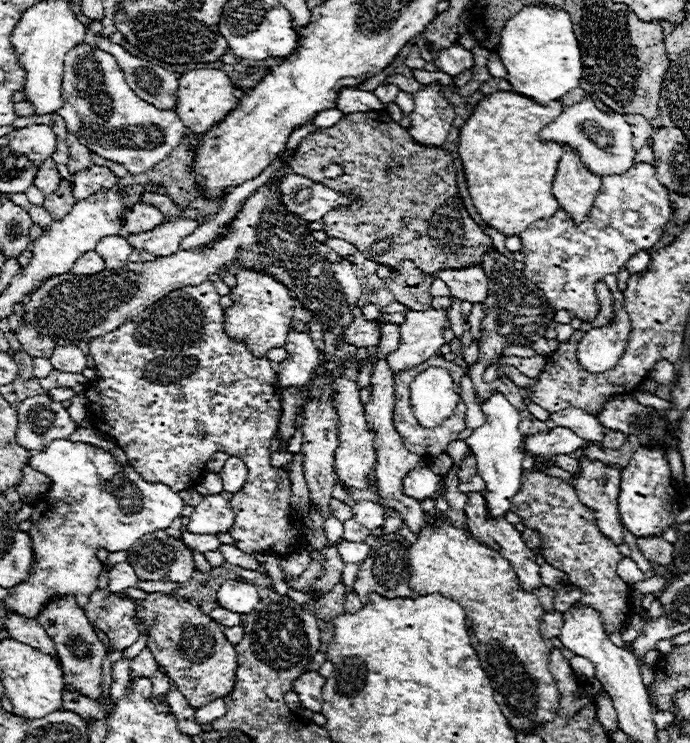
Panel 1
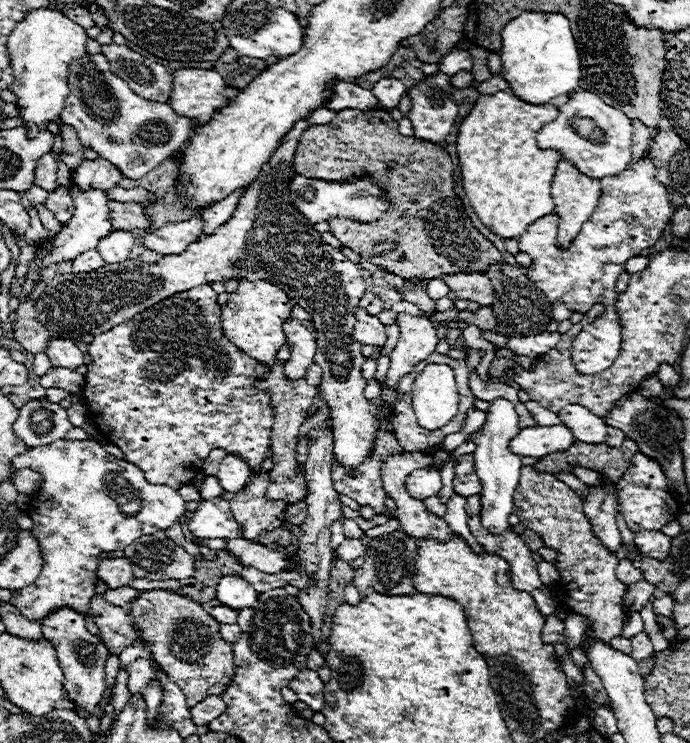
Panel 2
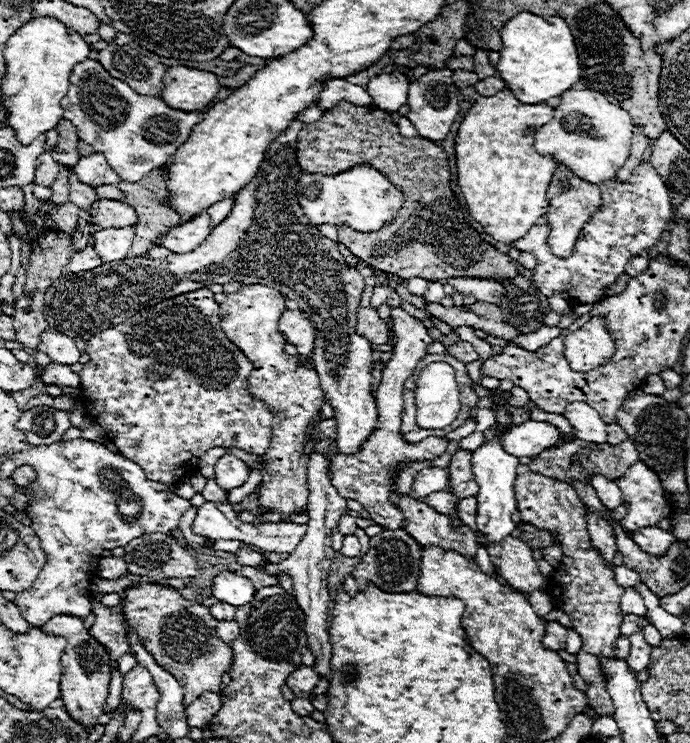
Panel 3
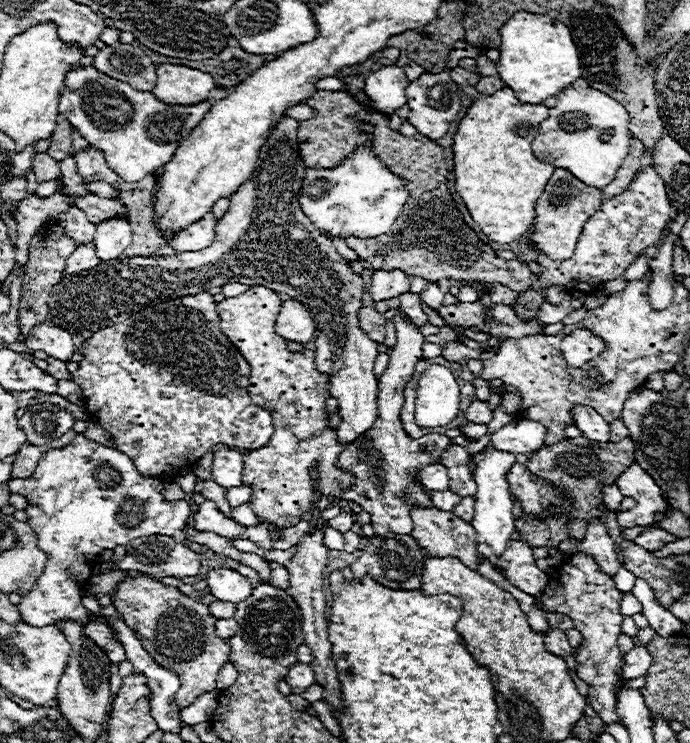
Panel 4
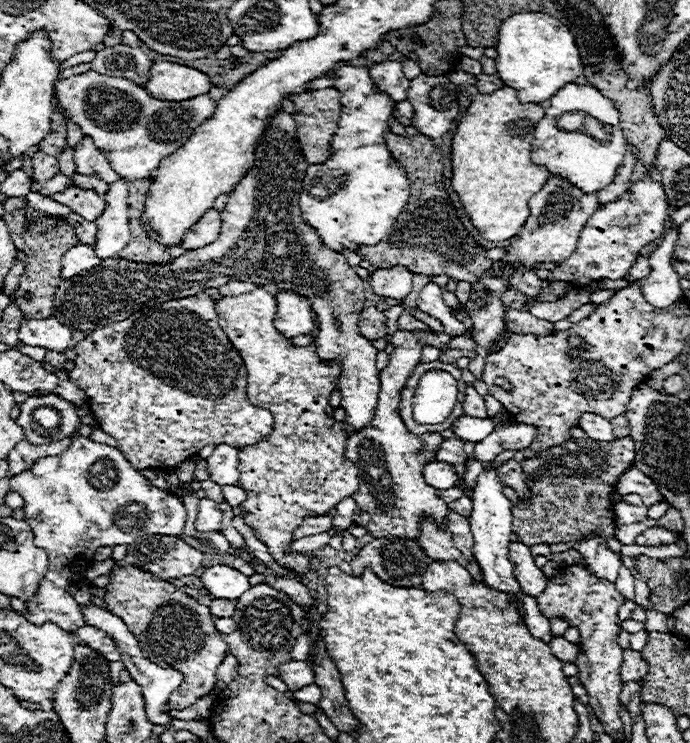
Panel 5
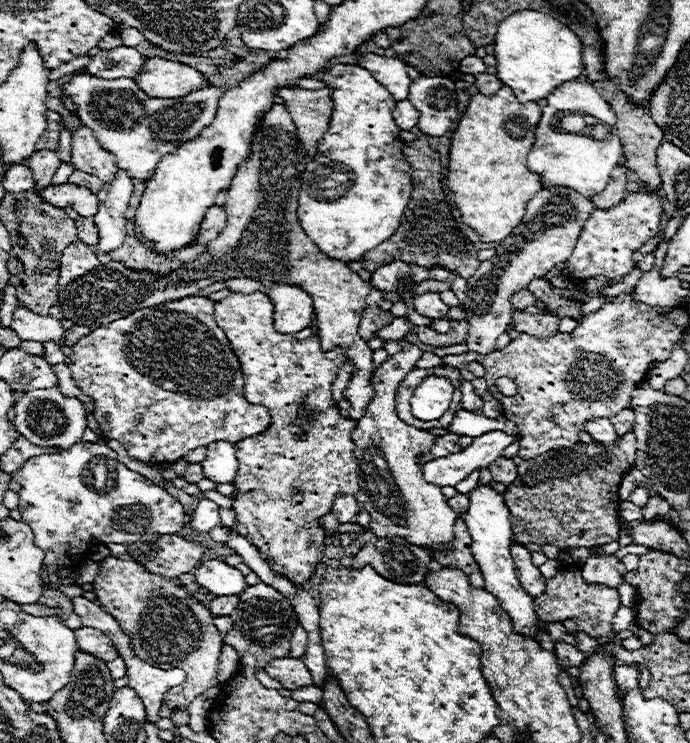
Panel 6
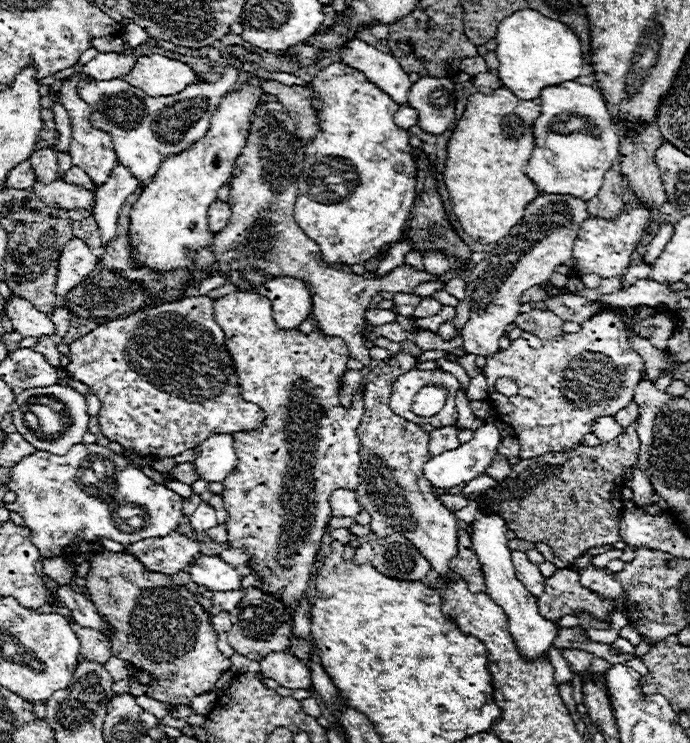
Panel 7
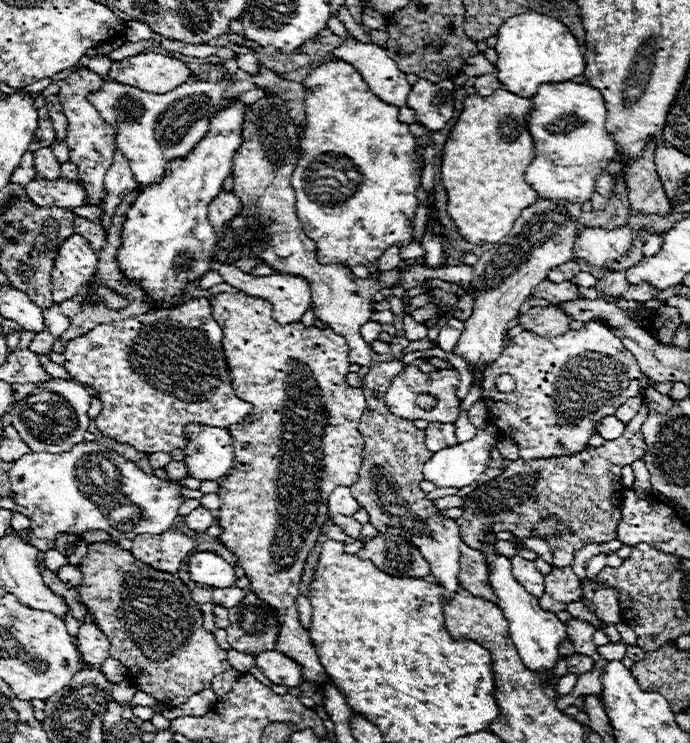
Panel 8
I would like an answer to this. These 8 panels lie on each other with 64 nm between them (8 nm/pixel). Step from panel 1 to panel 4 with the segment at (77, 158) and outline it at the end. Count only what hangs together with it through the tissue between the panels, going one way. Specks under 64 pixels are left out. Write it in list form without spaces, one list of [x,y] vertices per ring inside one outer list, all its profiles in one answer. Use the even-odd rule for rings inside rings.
[[[62,114],[58,116],[56,124],[58,124],[56,126],[56,152],[48,152],[48,154],[60,162],[60,160],[74,154],[74,150],[72,150],[72,124]]]

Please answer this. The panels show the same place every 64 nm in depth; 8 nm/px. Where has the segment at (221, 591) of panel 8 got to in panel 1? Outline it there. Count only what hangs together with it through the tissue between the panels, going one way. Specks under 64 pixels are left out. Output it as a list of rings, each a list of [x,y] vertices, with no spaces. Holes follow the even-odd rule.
[[[214,608],[212,612],[210,612],[210,618],[214,620],[214,622],[218,622],[220,626],[224,626],[224,628],[232,628],[232,626],[238,626],[240,624],[240,620],[242,620],[242,616],[236,616],[236,614],[232,614],[232,612],[228,612],[226,608]]]

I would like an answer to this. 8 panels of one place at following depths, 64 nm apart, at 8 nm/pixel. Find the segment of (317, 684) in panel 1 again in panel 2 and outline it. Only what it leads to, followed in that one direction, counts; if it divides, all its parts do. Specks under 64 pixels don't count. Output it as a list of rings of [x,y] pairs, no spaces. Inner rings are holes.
[[[304,670],[300,672],[288,686],[290,690],[294,690],[298,694],[298,700],[302,700],[308,708],[312,708],[314,712],[320,712],[324,706],[323,688],[324,682],[320,680],[316,670]]]

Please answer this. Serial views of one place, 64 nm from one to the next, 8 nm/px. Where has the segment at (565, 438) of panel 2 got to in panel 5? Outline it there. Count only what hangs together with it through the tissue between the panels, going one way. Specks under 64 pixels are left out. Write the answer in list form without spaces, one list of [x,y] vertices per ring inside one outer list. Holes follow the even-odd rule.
[[[514,422],[508,426],[500,426],[474,446],[474,454],[480,462],[488,464],[488,460],[492,460],[502,450],[520,452],[520,450],[528,448],[536,440],[536,436],[538,436],[538,428],[530,426],[530,424]]]

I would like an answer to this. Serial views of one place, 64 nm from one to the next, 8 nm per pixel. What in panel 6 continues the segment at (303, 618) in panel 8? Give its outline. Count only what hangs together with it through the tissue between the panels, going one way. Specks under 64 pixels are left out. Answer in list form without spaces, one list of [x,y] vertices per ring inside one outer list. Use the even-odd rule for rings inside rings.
[[[298,624],[298,628],[294,630],[294,636],[290,640],[292,644],[292,650],[290,650],[290,656],[296,656],[296,658],[302,658],[306,654],[306,644],[308,644],[308,632]]]

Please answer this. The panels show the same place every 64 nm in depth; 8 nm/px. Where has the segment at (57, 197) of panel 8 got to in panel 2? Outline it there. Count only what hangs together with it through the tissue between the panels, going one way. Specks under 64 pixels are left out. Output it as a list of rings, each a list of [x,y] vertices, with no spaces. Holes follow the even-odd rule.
[[[114,202],[110,204],[112,208],[112,226],[118,228],[118,230],[132,230],[132,232],[138,232],[138,230],[144,230],[152,224],[152,220],[144,214],[144,206],[142,204],[136,204],[136,202]]]

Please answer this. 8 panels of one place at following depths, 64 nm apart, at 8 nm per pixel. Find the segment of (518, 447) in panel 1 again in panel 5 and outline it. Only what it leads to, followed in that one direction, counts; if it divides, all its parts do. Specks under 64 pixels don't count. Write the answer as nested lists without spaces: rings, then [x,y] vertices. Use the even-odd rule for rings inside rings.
[[[500,452],[490,464],[484,466],[484,472],[478,476],[476,486],[470,494],[470,498],[472,498],[472,516],[468,518],[468,522],[470,522],[470,528],[474,532],[474,540],[476,540],[472,552],[476,556],[476,562],[482,568],[484,582],[490,588],[496,588],[500,592],[508,592],[514,598],[514,592],[520,592],[520,586],[514,580],[512,564],[508,562],[508,544],[510,544],[510,534],[512,534],[512,506],[510,506],[510,500],[502,492],[504,484],[500,482],[498,470],[496,470],[500,464],[504,464],[512,458],[514,458],[512,452]]]

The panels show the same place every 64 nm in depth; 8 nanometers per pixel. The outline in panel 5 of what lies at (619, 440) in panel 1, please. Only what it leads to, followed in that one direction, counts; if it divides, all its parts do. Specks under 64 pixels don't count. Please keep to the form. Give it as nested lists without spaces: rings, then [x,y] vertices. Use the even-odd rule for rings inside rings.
[[[620,414],[620,416],[616,416],[616,420],[612,420],[612,428],[614,428],[614,436],[616,438],[624,438],[624,436],[628,436],[628,418],[624,416],[624,414]]]

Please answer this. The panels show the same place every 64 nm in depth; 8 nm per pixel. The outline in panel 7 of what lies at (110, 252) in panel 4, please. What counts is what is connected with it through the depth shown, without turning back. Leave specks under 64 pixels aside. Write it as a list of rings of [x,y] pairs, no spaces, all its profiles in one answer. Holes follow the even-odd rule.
[[[118,164],[112,170],[108,182],[96,190],[96,204],[92,216],[100,228],[102,246],[118,238],[118,212],[126,198],[138,188],[138,184],[140,182],[128,172],[128,168]]]

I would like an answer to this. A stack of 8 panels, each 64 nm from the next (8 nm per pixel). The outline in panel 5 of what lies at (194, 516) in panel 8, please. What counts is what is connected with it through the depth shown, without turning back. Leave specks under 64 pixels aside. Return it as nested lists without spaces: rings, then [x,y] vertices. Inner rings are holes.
[[[200,500],[196,530],[200,532],[222,532],[222,512],[214,506],[214,500]]]

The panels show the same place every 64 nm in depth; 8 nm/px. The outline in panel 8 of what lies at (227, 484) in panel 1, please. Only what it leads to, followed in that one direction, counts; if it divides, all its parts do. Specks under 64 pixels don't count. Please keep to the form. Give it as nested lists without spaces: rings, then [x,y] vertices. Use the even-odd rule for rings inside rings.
[[[188,426],[188,434],[192,440],[184,448],[184,464],[190,476],[198,480],[218,480],[226,476],[234,464],[234,446],[228,430]]]

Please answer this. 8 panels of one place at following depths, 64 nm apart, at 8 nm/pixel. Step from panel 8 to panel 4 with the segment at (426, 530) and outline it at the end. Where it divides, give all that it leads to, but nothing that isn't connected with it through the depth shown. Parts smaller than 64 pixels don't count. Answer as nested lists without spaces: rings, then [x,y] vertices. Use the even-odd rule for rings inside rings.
[[[396,310],[396,316],[392,318],[392,324],[396,326],[396,346],[392,348],[390,352],[390,362],[388,362],[388,368],[384,370],[384,374],[378,378],[378,418],[376,418],[376,424],[364,434],[360,436],[360,440],[356,440],[354,444],[350,444],[348,448],[344,448],[344,452],[338,456],[338,466],[342,470],[348,470],[352,472],[354,476],[354,482],[352,486],[342,494],[342,500],[352,500],[356,504],[362,506],[362,510],[366,510],[370,516],[372,516],[372,526],[374,526],[374,532],[376,534],[384,534],[384,532],[410,532],[412,530],[412,520],[410,520],[410,504],[420,504],[420,506],[428,506],[432,508],[430,504],[430,494],[424,492],[424,488],[420,488],[420,484],[414,482],[414,476],[418,474],[420,468],[424,468],[424,464],[432,464],[432,462],[438,462],[440,456],[444,454],[446,446],[450,444],[450,438],[448,436],[442,436],[442,434],[428,434],[428,436],[422,436],[420,440],[412,440],[404,428],[402,428],[402,422],[400,422],[400,404],[404,400],[404,388],[406,388],[406,382],[410,380],[410,376],[414,374],[414,366],[416,362],[422,358],[422,344],[424,344],[424,334],[418,330],[416,324],[412,324],[412,320],[406,316],[406,312],[402,310]]]

